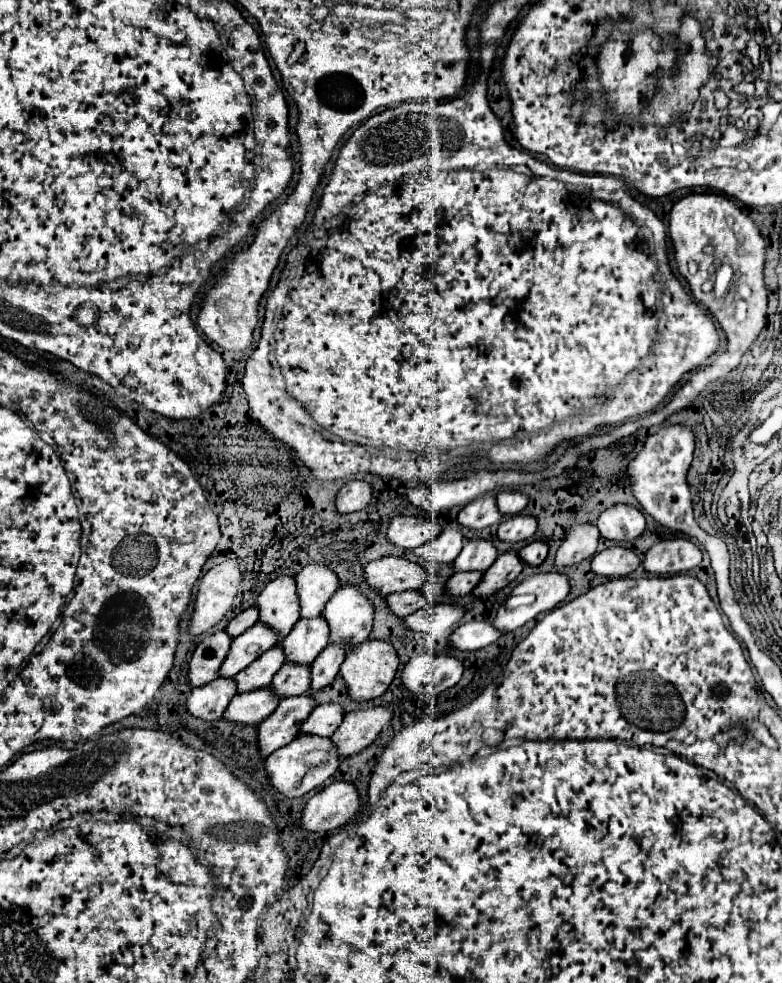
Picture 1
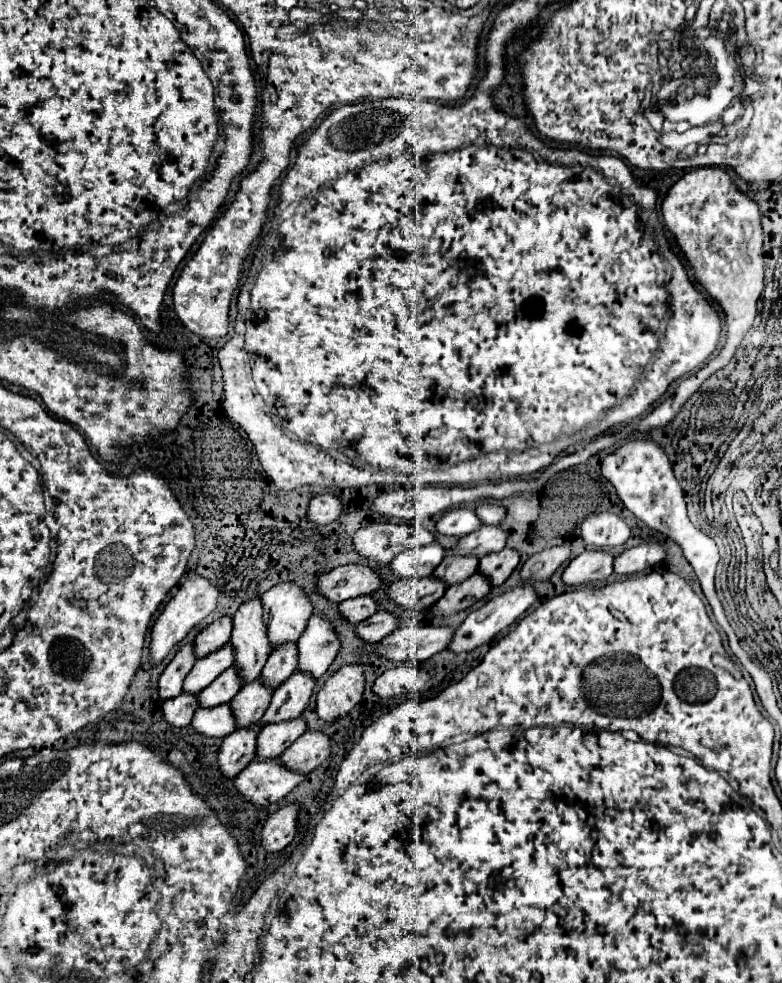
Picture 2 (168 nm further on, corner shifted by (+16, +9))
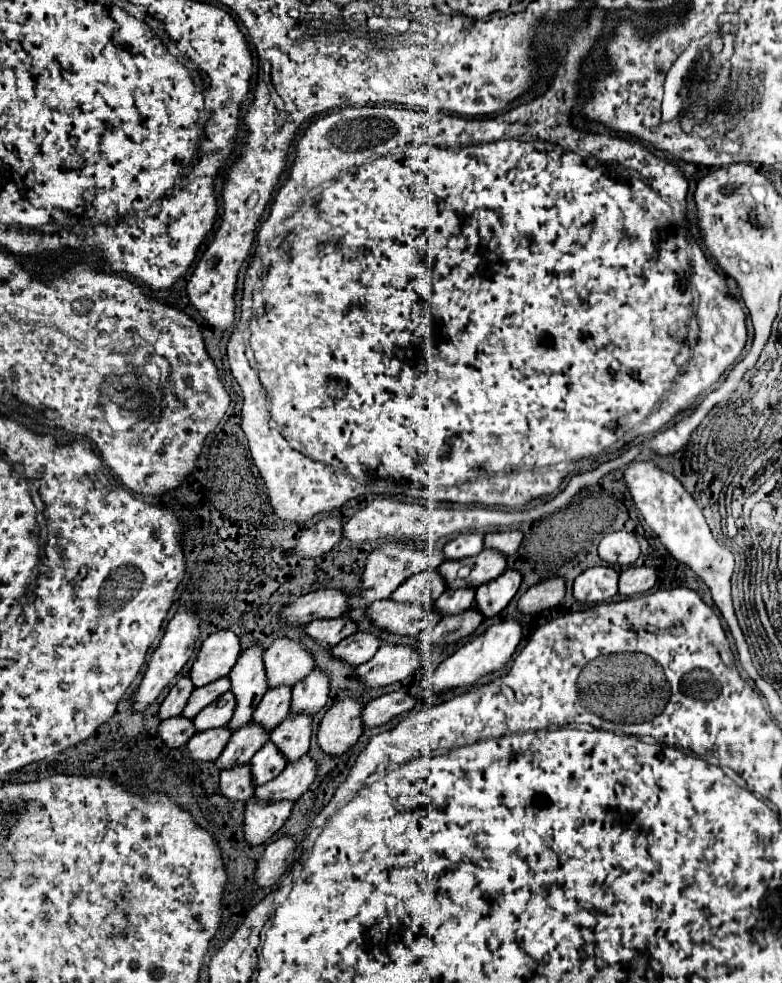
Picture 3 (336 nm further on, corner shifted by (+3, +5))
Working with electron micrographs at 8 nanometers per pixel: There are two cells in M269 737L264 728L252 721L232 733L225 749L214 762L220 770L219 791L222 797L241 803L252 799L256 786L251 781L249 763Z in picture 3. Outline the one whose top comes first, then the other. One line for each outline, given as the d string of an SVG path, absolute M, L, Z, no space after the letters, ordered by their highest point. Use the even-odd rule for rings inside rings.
M250 721L246 726L232 733L225 749L214 762L216 768L225 771L233 766L250 763L259 748L269 741L269 737L269 733L265 732L264 728Z
M249 763L220 771L219 791L227 800L246 803L252 799L255 788L251 781Z

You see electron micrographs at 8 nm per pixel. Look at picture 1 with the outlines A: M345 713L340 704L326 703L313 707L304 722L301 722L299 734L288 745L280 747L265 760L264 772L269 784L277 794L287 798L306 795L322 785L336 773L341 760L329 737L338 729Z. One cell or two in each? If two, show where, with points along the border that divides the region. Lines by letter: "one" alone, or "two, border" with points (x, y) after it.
A: two, border (298, 734), (326, 736), (328, 738)

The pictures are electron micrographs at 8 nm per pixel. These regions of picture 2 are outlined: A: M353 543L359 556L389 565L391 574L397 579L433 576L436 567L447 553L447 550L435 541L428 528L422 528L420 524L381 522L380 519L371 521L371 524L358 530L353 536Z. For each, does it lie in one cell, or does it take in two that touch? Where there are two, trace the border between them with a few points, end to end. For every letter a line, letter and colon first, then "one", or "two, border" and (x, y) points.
A: two, border (435, 541), (402, 550), (389, 564)

